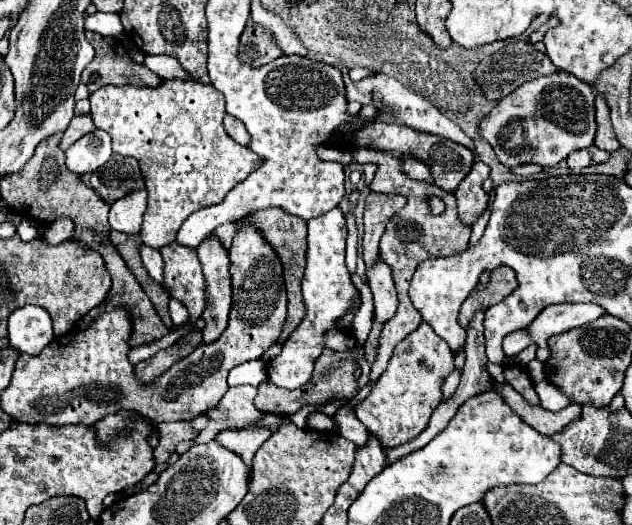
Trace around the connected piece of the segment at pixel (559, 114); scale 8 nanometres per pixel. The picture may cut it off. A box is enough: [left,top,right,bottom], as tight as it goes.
[478,71,594,167]

